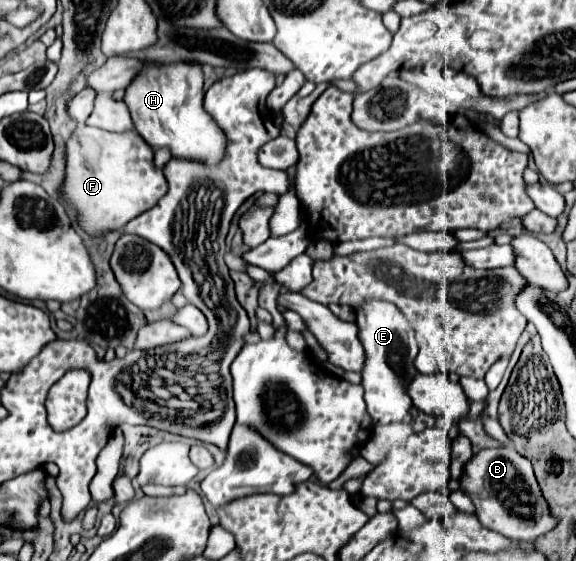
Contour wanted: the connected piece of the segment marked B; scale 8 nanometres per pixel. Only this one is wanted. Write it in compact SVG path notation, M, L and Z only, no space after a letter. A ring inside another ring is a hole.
M513 446L483 448L473 454L463 468L459 484L475 504L475 514L485 528L517 540L535 540L555 528L555 518L547 512L547 502L541 496L531 462L517 454Z

